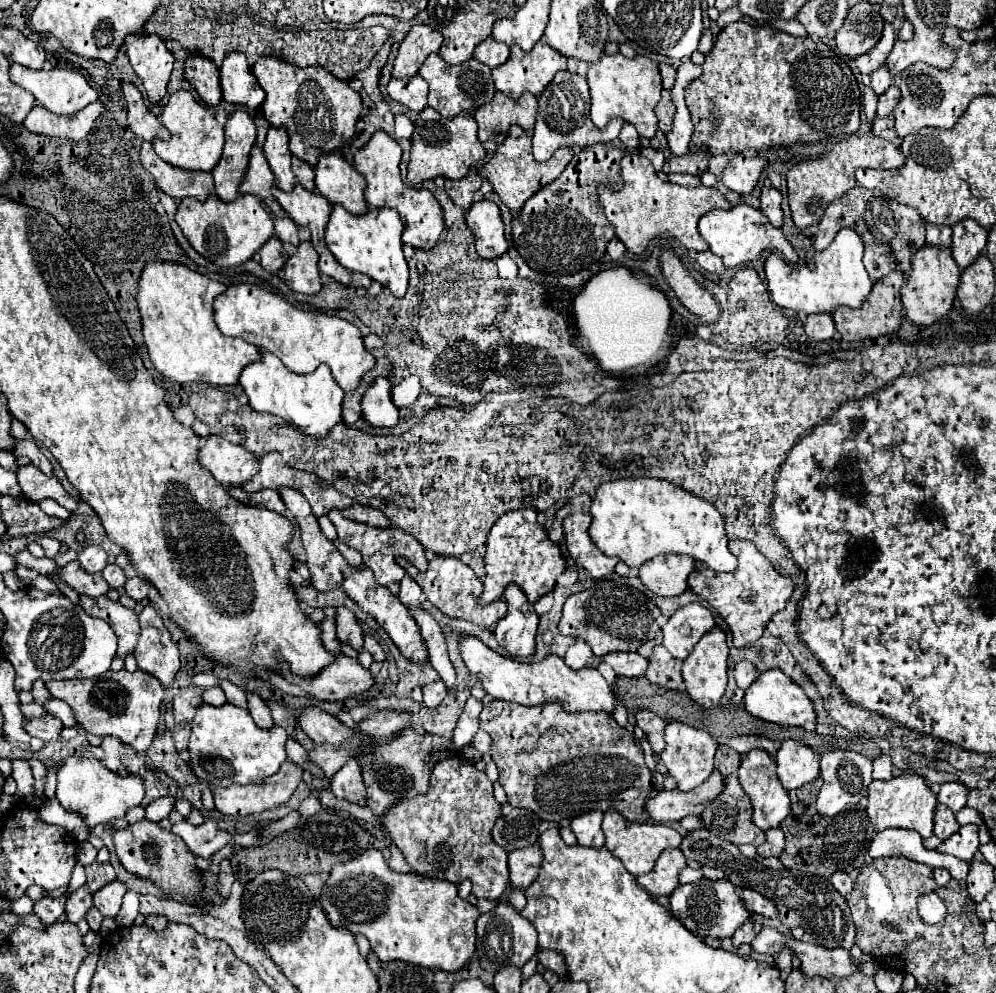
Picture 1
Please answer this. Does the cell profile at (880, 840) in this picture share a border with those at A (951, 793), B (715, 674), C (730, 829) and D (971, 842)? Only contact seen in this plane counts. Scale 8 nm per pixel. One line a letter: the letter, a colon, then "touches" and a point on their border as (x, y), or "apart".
A: apart
B: apart
C: apart
D: touches (953, 855)

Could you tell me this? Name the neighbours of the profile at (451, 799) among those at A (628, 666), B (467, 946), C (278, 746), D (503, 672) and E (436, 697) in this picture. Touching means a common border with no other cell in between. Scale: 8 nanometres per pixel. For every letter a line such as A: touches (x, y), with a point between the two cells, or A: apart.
A: apart
B: touches (435, 876)
C: apart
D: apart
E: apart

